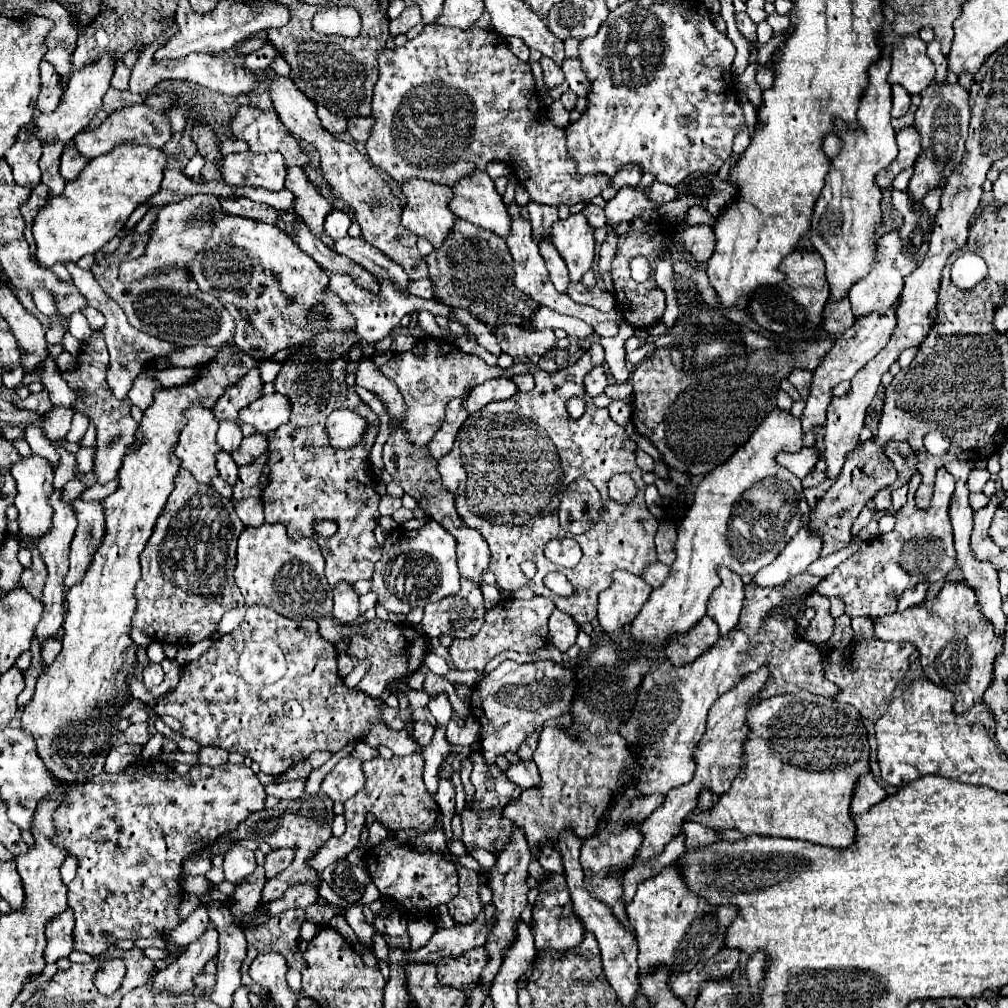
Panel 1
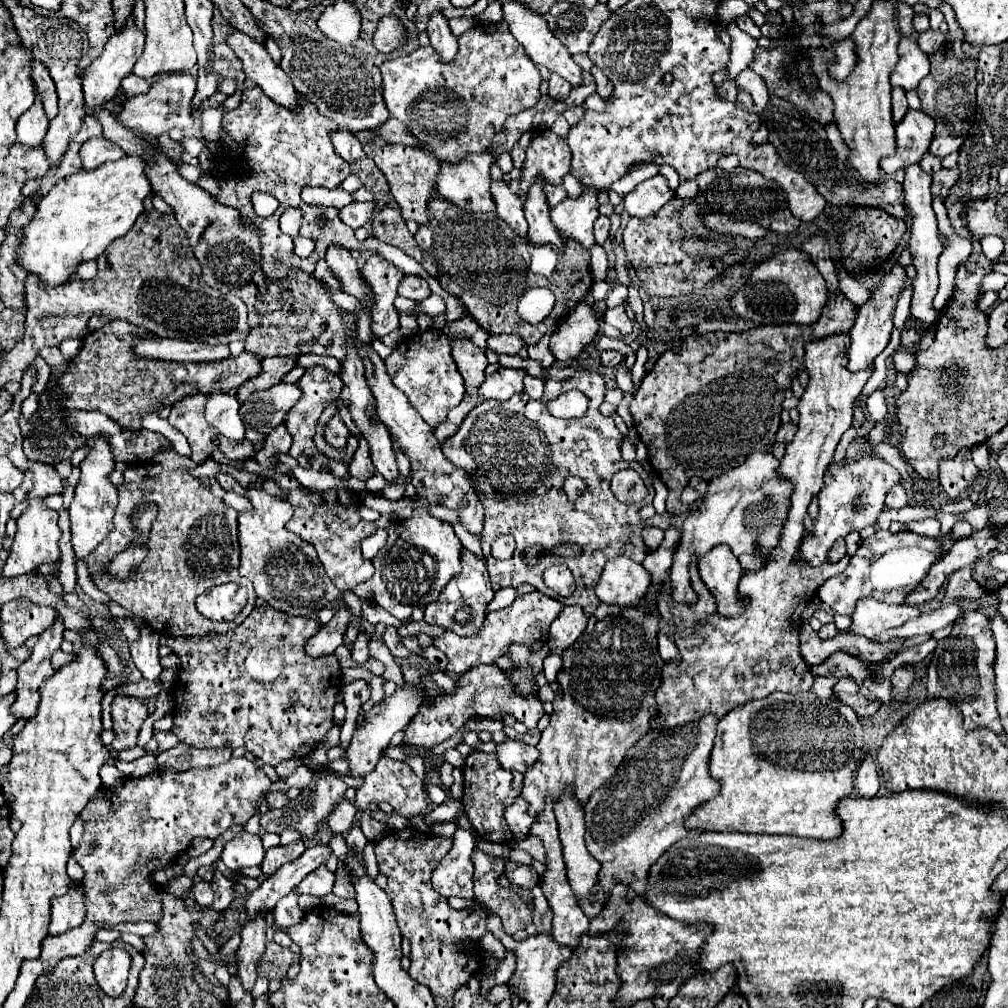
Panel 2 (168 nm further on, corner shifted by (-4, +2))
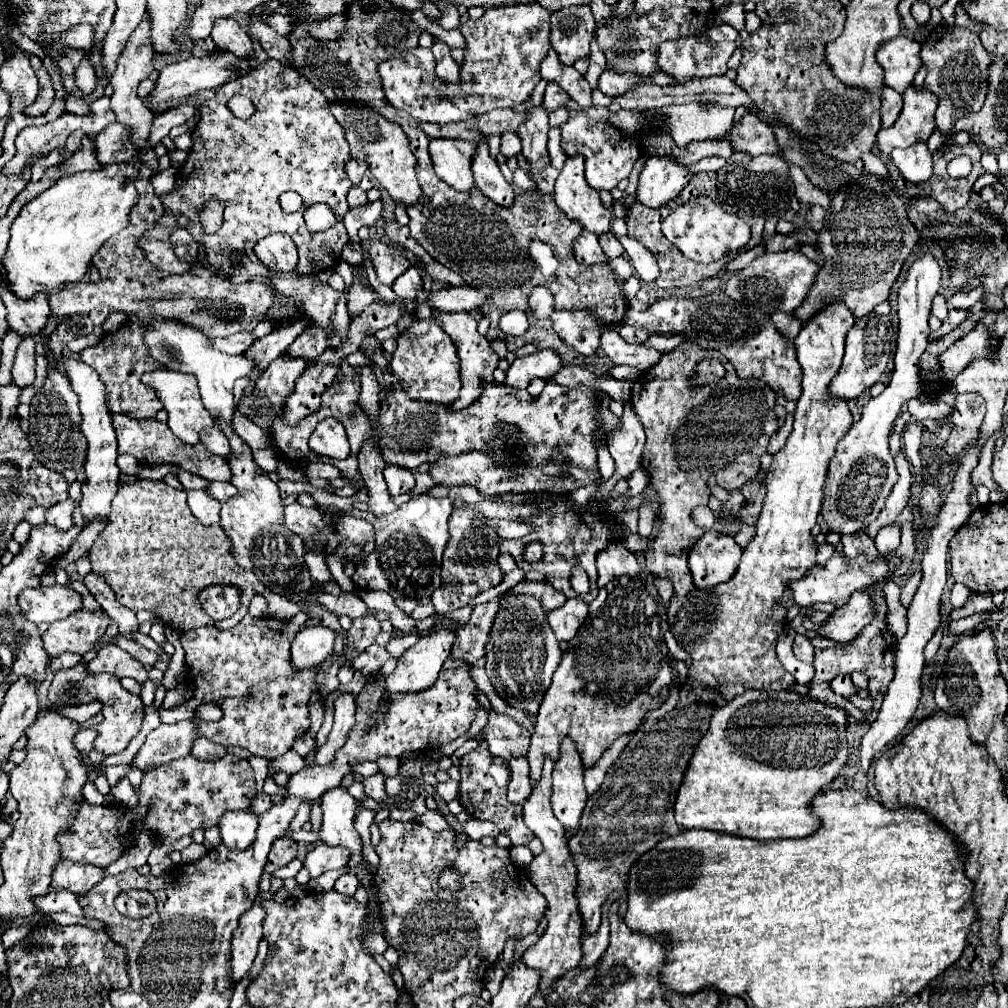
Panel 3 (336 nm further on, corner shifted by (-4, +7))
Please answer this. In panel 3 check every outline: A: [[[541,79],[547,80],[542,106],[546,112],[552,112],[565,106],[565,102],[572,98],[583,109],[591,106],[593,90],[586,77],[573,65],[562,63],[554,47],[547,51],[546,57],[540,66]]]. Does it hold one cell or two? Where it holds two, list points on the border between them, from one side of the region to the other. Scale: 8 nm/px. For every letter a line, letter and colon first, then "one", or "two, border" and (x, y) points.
A: two, border (548, 81), (554, 81), (569, 97)

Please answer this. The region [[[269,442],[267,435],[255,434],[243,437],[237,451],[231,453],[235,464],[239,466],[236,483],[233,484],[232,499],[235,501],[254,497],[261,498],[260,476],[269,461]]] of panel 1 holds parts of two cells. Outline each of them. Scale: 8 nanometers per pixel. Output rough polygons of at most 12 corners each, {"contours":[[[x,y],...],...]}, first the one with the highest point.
{"contours":[[[267,435],[243,437],[231,457],[237,466],[249,465],[269,453]],[[269,455],[239,467],[232,499],[261,498]]]}

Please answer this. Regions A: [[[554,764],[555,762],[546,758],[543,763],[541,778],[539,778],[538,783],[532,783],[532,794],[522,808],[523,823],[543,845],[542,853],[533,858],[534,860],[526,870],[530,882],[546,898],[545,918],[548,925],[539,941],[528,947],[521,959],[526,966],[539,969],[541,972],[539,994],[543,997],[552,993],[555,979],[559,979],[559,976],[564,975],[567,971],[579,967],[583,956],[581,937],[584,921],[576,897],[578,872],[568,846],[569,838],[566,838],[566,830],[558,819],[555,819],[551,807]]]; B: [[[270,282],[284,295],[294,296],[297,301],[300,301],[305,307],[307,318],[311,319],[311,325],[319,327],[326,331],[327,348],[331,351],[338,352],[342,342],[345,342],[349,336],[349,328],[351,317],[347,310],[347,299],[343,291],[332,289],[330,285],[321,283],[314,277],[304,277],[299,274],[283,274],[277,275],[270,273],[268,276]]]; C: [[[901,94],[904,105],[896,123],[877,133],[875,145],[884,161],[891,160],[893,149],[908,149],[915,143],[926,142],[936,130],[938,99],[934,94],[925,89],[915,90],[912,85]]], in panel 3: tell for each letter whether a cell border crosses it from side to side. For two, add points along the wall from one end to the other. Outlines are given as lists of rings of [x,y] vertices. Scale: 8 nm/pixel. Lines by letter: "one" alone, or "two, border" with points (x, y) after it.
A: one
B: one
C: one

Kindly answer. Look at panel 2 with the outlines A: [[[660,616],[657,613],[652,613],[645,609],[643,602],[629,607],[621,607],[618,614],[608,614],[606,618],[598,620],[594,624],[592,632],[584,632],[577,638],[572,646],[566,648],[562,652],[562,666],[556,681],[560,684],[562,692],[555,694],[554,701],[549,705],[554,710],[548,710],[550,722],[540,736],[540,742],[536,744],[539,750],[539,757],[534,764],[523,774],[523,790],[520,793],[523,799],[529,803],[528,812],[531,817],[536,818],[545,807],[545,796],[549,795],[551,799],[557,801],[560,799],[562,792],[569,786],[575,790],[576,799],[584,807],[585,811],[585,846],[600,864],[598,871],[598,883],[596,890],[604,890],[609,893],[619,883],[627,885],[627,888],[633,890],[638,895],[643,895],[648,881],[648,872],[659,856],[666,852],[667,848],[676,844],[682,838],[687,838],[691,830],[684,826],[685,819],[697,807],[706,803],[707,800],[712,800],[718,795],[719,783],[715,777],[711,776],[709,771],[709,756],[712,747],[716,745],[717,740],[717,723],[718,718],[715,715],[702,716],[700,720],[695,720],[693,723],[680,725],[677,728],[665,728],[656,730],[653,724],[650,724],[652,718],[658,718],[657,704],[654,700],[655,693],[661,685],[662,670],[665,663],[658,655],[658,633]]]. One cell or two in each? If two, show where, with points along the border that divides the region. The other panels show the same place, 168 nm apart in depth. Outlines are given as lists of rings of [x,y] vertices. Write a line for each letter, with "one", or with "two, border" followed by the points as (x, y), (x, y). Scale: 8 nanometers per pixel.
A: two, border (653, 727), (628, 749), (624, 758), (617, 766), (617, 770), (589, 796), (584, 805)

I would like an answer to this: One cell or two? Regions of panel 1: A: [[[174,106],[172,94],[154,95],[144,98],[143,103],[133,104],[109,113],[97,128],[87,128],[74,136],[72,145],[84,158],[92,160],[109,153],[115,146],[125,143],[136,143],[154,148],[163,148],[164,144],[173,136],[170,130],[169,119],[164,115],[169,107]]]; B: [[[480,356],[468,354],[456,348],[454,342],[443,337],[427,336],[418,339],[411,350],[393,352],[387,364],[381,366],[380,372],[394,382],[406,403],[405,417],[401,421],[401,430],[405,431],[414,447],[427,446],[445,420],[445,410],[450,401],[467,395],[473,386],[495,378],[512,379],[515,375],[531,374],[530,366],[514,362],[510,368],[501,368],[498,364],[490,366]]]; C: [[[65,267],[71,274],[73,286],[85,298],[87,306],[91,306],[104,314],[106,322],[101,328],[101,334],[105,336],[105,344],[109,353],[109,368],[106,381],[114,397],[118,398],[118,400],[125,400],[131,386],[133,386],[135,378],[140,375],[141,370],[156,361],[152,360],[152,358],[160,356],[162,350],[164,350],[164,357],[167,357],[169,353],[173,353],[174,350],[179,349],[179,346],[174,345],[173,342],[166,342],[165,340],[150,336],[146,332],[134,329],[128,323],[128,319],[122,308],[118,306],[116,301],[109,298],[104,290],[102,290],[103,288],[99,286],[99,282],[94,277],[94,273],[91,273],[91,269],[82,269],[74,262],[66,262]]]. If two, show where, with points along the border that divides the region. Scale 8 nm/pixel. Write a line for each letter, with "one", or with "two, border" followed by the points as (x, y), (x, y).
A: one
B: one
C: one

